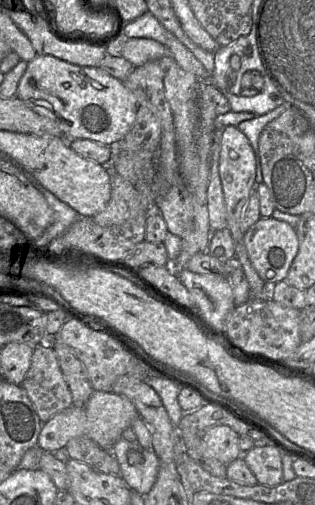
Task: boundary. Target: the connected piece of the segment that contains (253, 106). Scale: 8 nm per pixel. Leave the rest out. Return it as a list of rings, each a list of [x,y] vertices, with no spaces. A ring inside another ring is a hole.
[[[264,75],[264,85],[257,95],[253,97],[244,97],[230,92],[222,92],[229,101],[231,111],[233,112],[251,112],[262,115],[276,108],[275,101],[277,89],[275,84],[271,84],[271,78]]]

